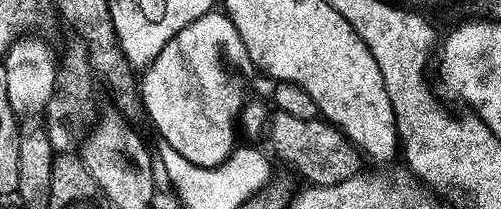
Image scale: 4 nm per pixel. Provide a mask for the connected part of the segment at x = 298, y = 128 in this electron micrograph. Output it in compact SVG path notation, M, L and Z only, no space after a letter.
M274 110L267 123L267 136L273 151L285 163L290 163L299 174L306 180L306 184L314 187L326 187L327 185L339 185L339 181L347 181L352 175L358 174L357 159L359 155L356 150L351 149L351 144L340 131L331 123L318 117L313 120L299 120L289 113Z

